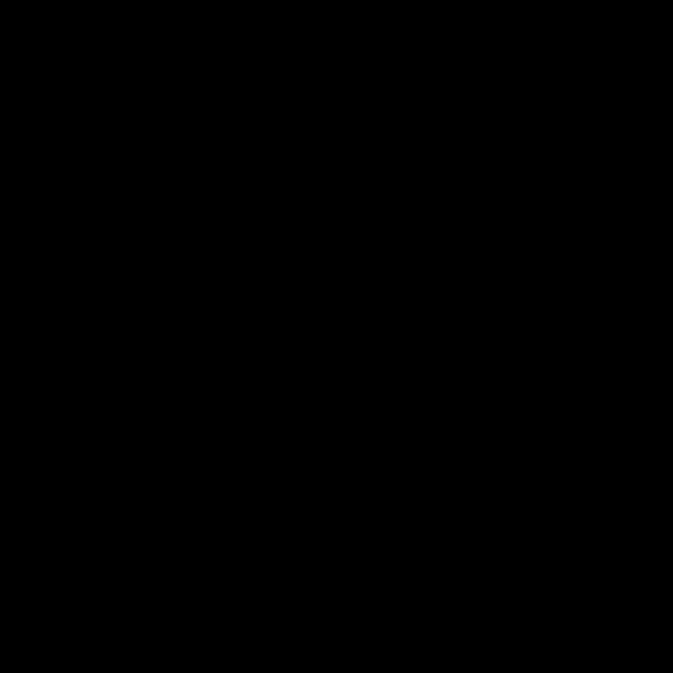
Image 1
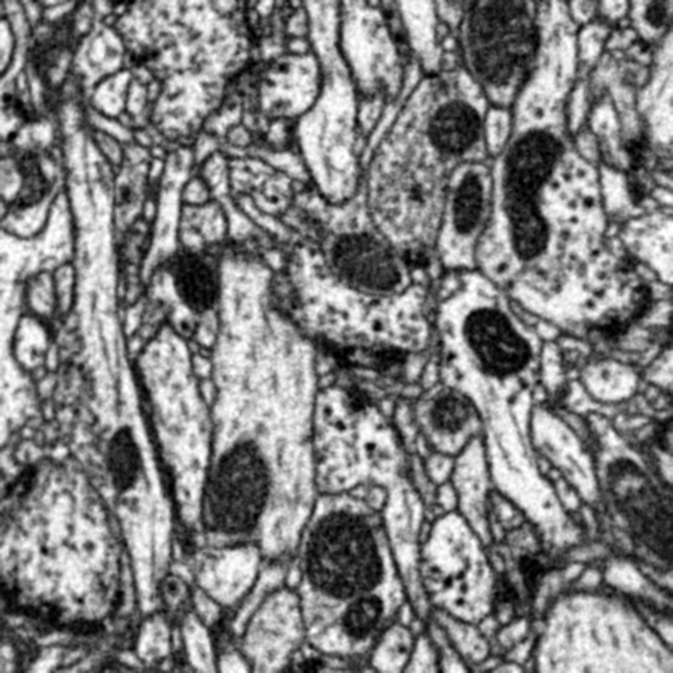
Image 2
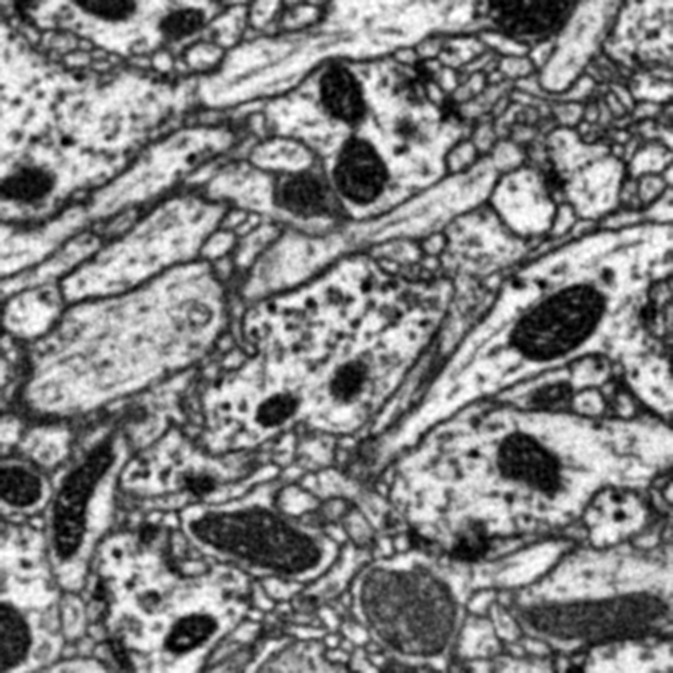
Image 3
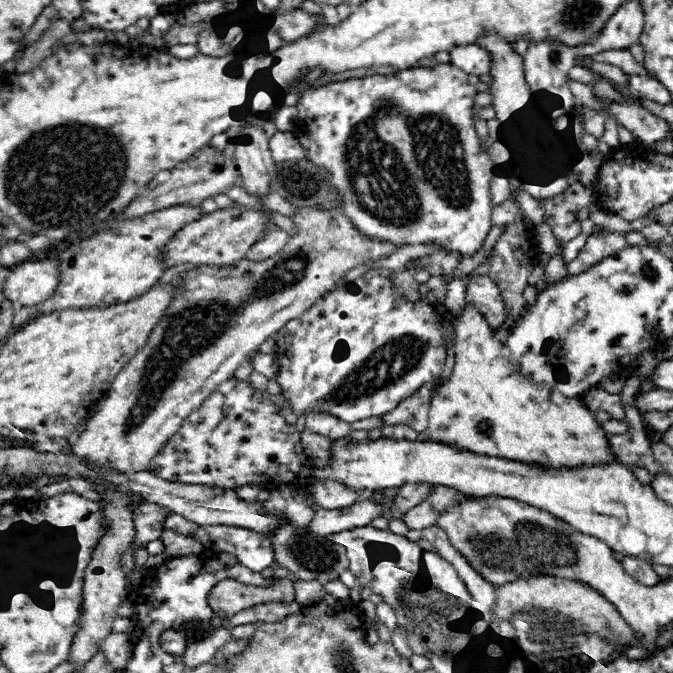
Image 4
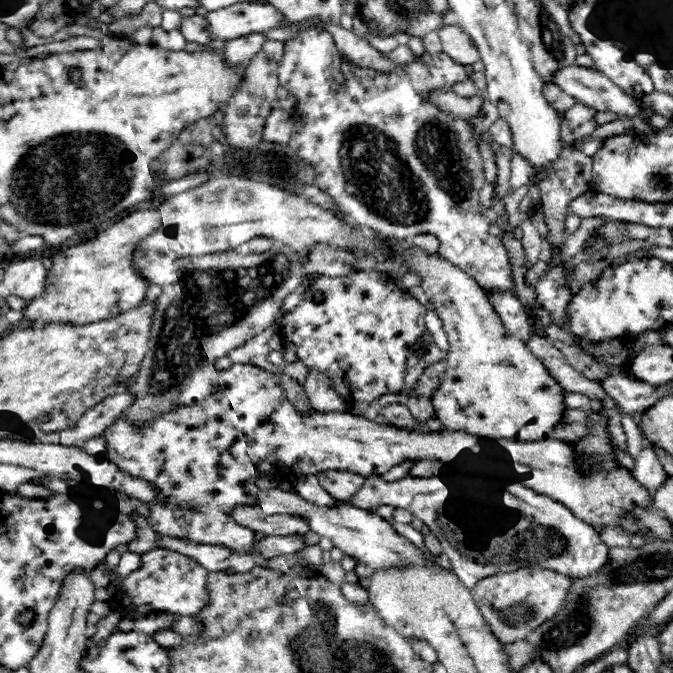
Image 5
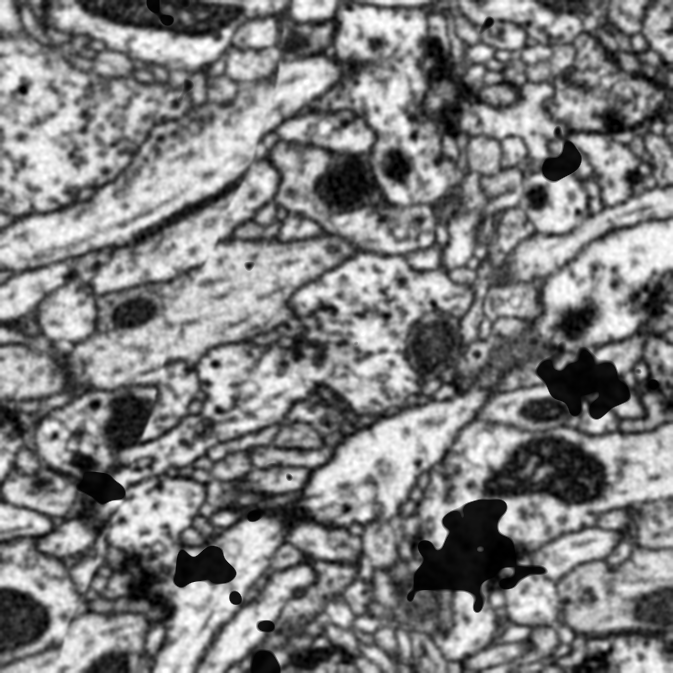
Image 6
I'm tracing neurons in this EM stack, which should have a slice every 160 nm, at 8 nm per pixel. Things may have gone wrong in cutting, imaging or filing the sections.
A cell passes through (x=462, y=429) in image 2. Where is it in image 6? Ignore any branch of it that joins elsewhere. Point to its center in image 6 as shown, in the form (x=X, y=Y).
(x=298, y=436)

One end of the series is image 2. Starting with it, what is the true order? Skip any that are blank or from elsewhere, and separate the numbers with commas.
2, 6, 3, 4, 5

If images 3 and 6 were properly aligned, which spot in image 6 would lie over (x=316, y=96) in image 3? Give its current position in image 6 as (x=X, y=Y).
(x=354, y=70)

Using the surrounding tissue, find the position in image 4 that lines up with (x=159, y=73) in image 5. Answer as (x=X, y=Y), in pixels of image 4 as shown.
(x=161, y=89)

